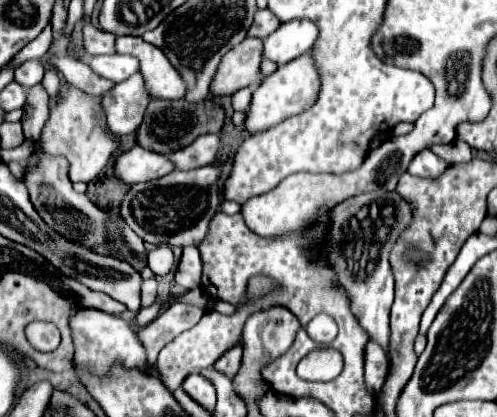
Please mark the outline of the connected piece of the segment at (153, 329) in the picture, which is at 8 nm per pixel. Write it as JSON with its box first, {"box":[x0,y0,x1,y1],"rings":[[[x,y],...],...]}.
{"box":[139,303,205,363],"rings":[[[175,303],[175,307],[169,307],[167,311],[163,311],[153,323],[140,328],[139,339],[143,341],[143,345],[147,349],[147,359],[151,363],[155,363],[159,351],[167,343],[171,343],[177,335],[181,335],[183,331],[197,325],[197,321],[203,317],[203,313],[205,313],[205,309],[201,309],[197,305]]]}

